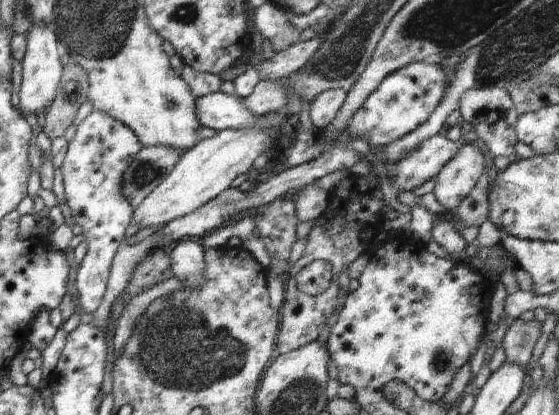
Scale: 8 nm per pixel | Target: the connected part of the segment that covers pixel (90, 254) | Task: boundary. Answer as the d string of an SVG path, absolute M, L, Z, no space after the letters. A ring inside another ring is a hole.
M92 110L78 127L73 127L69 138L61 167L65 199L75 223L83 229L81 239L88 245L77 272L77 299L83 313L94 313L102 305L113 257L129 223L134 220L134 208L121 190L122 174L143 147L125 123L96 110Z

